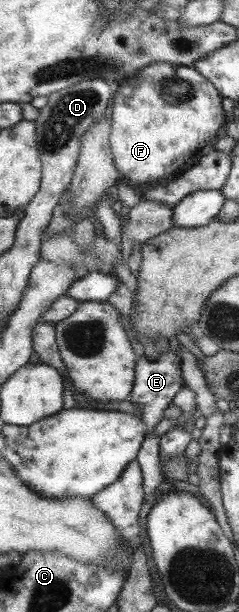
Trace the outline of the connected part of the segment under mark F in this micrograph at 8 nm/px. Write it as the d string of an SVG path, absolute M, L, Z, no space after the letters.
M165 62L150 63L125 80L112 94L108 108L111 118L111 155L122 180L131 187L144 182L166 182L192 154L202 146L208 146L216 138L216 130L222 124L220 96L209 80L200 76L194 66L175 65Z

